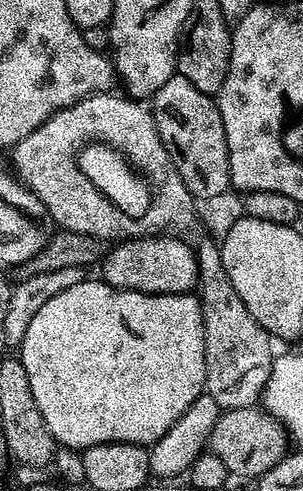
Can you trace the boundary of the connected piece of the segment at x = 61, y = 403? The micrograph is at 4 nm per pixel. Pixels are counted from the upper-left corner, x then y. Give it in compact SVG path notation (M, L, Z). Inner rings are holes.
M84 278L76 286L68 286L68 290L64 290L60 294L56 294L56 298L44 302L44 306L40 309L40 314L36 314L36 318L32 318L32 326L28 326L28 334L22 340L20 345L20 359L24 370L28 370L28 382L32 382L32 398L36 398L36 406L40 406L40 414L44 414L44 422L48 426L48 430L52 433L55 441L59 445L75 450L85 450L96 446L97 444L111 444L112 442L124 442L125 444L141 444L149 446L155 444L164 434L168 434L171 426L178 421L184 414L184 410L188 410L188 406L192 406L192 402L196 402L196 398L203 395L204 385L206 383L206 363L204 362L204 322L202 321L202 303L198 301L197 295L183 294L180 296L154 296L151 292L129 292L123 288L113 288L112 285L103 282L101 279Z

